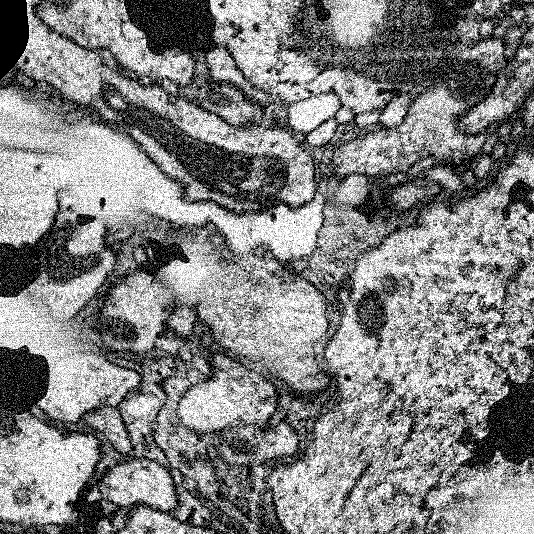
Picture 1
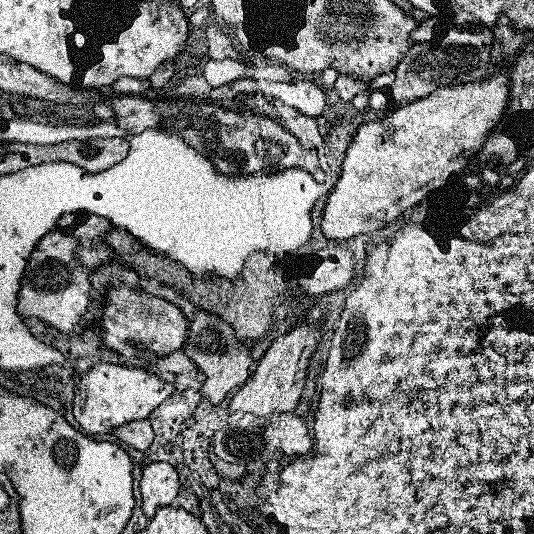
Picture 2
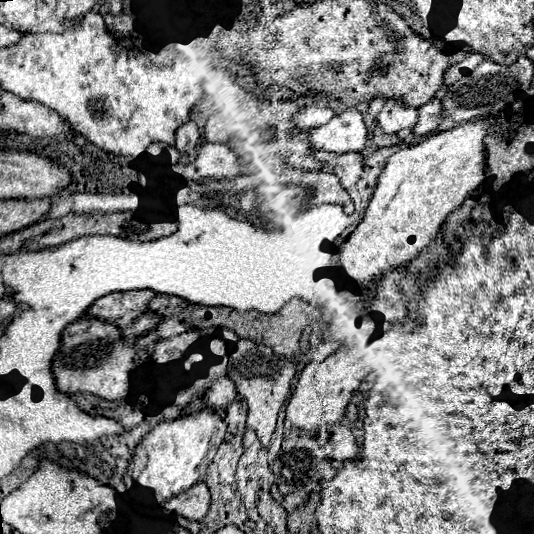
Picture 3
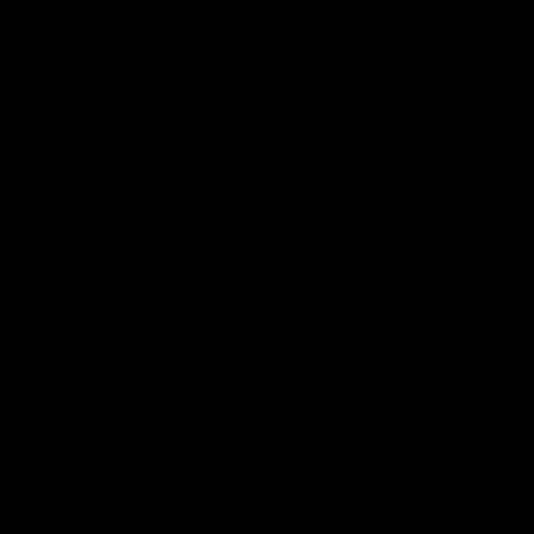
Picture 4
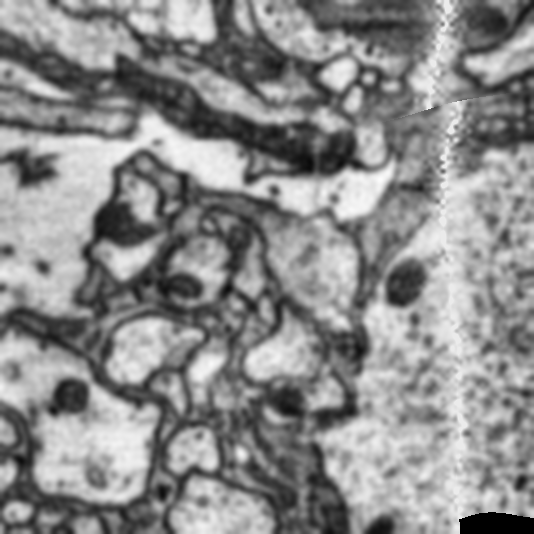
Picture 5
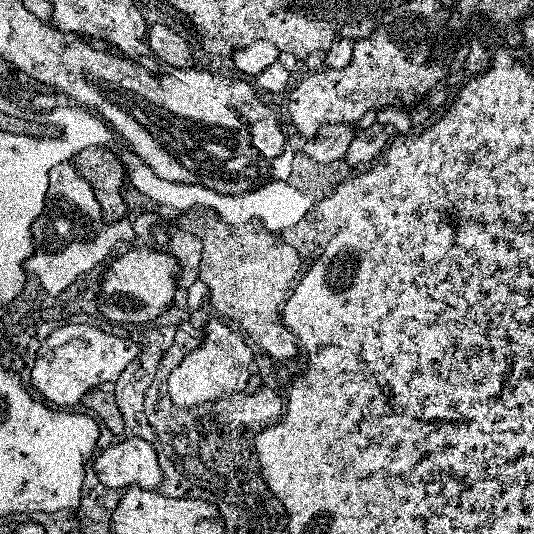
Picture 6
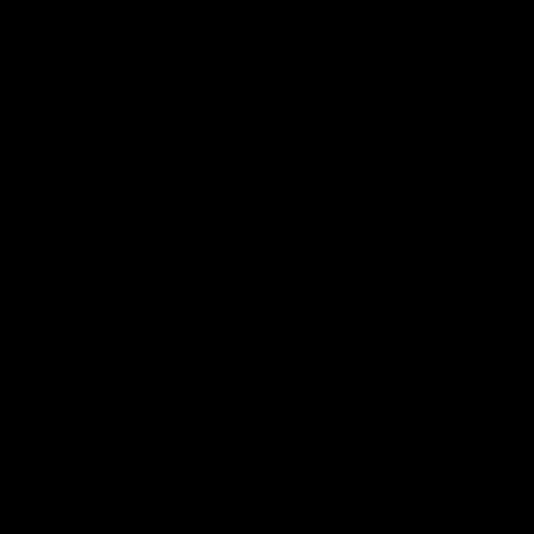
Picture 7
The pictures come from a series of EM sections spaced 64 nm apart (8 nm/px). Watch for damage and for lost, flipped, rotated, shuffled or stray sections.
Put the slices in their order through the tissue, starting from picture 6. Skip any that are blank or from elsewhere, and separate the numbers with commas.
6, 1, 5, 2, 3

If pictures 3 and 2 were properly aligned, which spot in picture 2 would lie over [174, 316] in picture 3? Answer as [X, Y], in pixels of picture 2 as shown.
[117, 258]

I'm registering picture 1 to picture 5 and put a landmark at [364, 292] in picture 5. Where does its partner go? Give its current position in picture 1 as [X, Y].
[330, 334]

